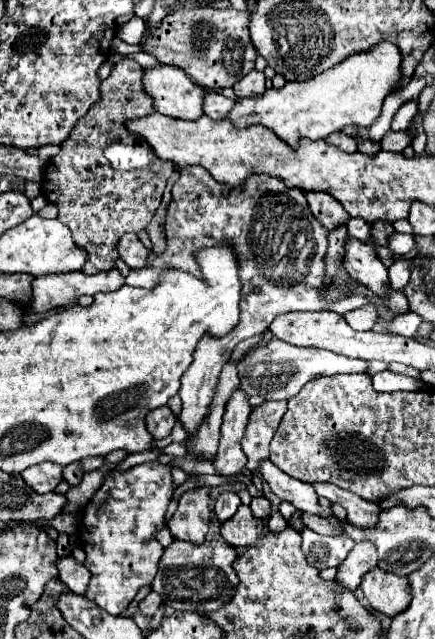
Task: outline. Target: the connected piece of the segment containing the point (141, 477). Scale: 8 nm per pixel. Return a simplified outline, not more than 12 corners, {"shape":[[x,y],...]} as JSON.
{"shape":[[170,468],[110,472],[82,514],[86,598],[118,616],[156,576]]}

